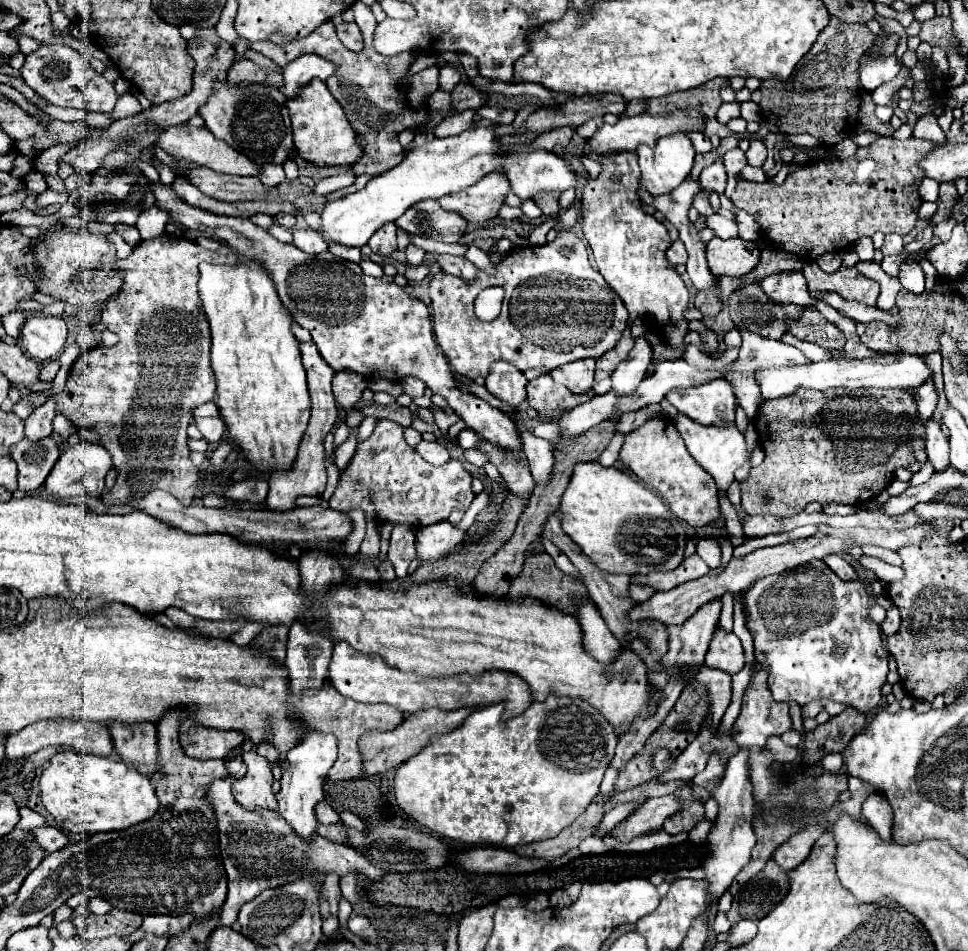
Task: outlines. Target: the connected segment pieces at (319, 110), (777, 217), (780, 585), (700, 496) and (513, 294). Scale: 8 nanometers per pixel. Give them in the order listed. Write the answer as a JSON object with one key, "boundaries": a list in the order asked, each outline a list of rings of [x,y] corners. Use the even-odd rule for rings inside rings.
{"boundaries":[[[[312,79],[304,85],[298,97],[288,99],[286,103],[292,119],[292,133],[298,157],[316,167],[332,167],[332,165],[352,165],[362,157],[362,149],[358,147],[358,139],[354,129],[350,127],[342,107],[336,99],[332,99],[328,87],[320,79]]],[[[880,137],[868,147],[860,147],[856,159],[834,159],[834,161],[814,161],[806,163],[796,173],[788,175],[782,185],[774,183],[754,183],[746,181],[736,175],[736,191],[732,193],[732,203],[738,209],[744,209],[746,213],[754,215],[754,219],[760,223],[766,241],[776,247],[790,253],[796,253],[804,259],[816,259],[820,255],[832,252],[841,252],[850,247],[860,237],[872,237],[876,231],[882,233],[898,233],[908,235],[912,227],[916,225],[916,213],[920,207],[920,195],[918,185],[924,179],[924,169],[920,167],[920,161],[930,155],[934,149],[934,143],[924,139],[906,139],[898,141],[892,137]]],[[[820,559],[754,583],[746,591],[746,625],[754,637],[756,659],[770,665],[768,685],[774,699],[796,701],[802,707],[814,699],[830,699],[858,711],[874,709],[882,699],[880,689],[888,675],[888,651],[884,649],[880,625],[868,615],[872,603],[874,599],[868,597],[860,581],[842,581]]],[[[654,417],[640,429],[625,435],[620,450],[624,465],[646,485],[650,485],[670,507],[670,511],[691,526],[704,526],[720,519],[718,489],[714,479],[692,459],[670,419]]],[[[560,231],[558,239],[552,243],[546,243],[542,247],[526,247],[526,249],[514,249],[510,251],[504,261],[496,267],[496,275],[488,277],[486,273],[480,273],[474,283],[466,283],[454,275],[448,275],[444,271],[434,273],[430,281],[430,299],[432,299],[432,313],[434,313],[434,335],[436,341],[450,361],[452,369],[464,377],[476,379],[486,377],[490,371],[490,363],[494,361],[508,361],[520,371],[534,369],[534,367],[560,367],[578,359],[598,359],[610,349],[616,347],[620,341],[626,325],[628,325],[628,311],[616,291],[608,287],[608,283],[602,279],[598,271],[592,269],[586,253],[586,245],[580,237],[576,237],[572,231]],[[564,245],[570,245],[574,249],[572,257],[560,255],[560,249]],[[500,285],[504,289],[504,301],[502,301],[502,313],[486,323],[480,321],[474,313],[474,299],[478,293],[486,287]]]]}

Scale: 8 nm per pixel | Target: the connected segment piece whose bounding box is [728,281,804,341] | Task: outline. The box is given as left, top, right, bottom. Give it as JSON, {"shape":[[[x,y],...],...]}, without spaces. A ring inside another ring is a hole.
{"shape":[[[760,281],[738,287],[728,297],[730,317],[736,329],[746,329],[768,339],[782,339],[786,333],[786,319],[798,319],[804,311],[800,305],[778,305],[768,299],[760,287]]]}

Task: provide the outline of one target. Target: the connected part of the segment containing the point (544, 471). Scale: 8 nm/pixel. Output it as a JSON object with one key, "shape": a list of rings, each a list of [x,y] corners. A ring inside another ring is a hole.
{"shape":[[[516,425],[518,435],[522,439],[522,451],[528,461],[530,473],[536,483],[546,483],[554,465],[554,455],[552,455],[552,445],[546,439],[540,439],[532,435],[524,425]]]}

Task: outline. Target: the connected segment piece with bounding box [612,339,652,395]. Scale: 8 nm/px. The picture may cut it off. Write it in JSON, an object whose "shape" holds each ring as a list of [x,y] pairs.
{"shape":[[[636,339],[634,349],[628,353],[628,359],[622,361],[612,375],[612,389],[618,395],[628,395],[638,387],[646,377],[646,369],[652,361],[652,347],[646,339]]]}

